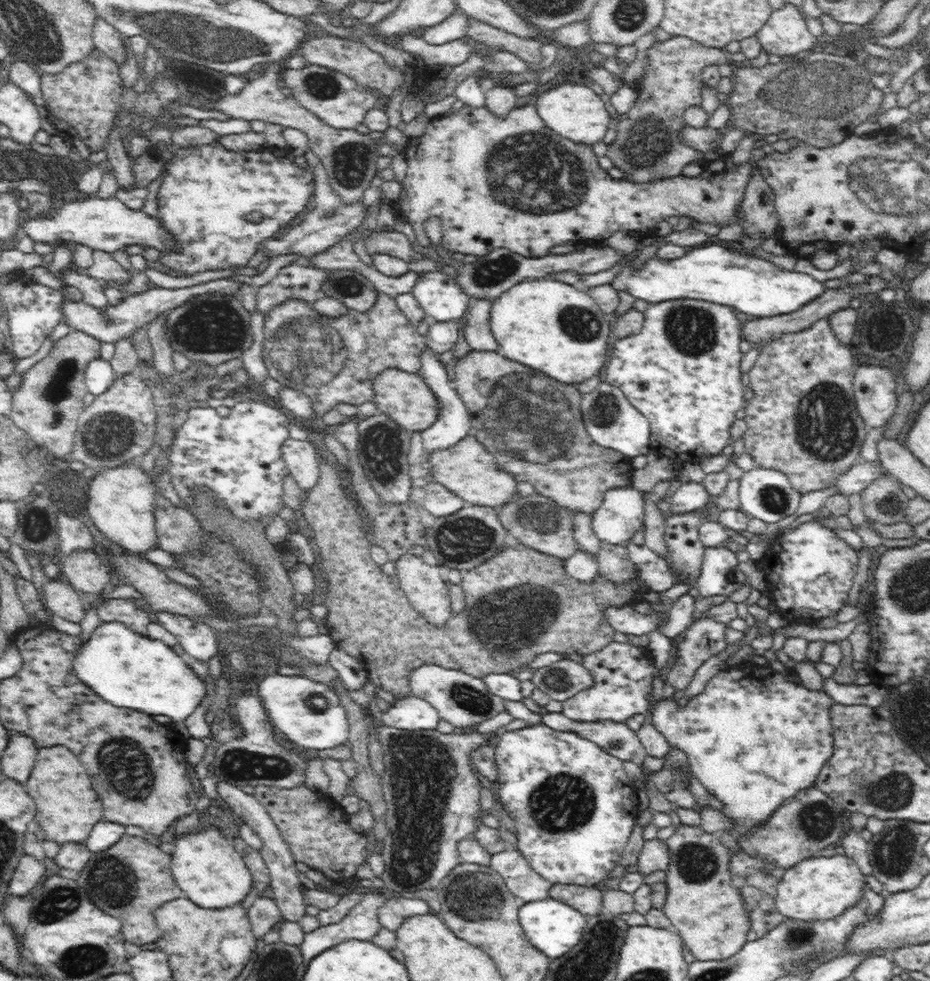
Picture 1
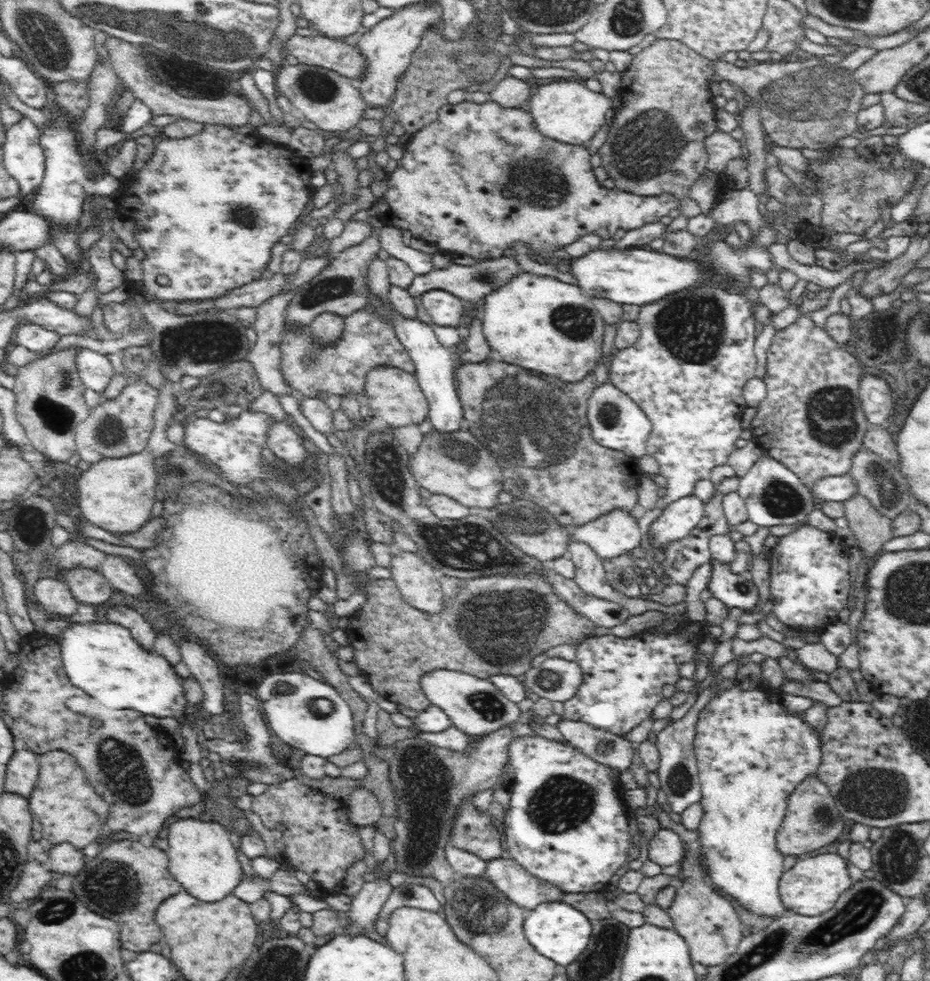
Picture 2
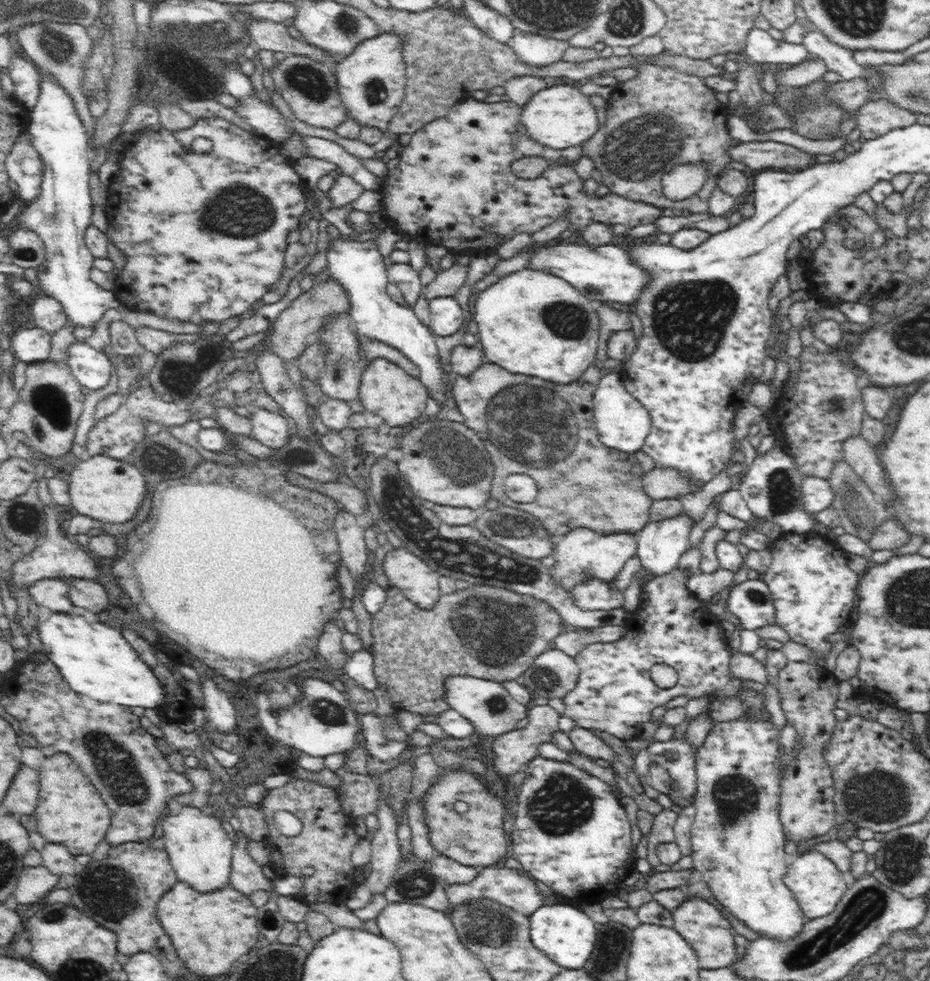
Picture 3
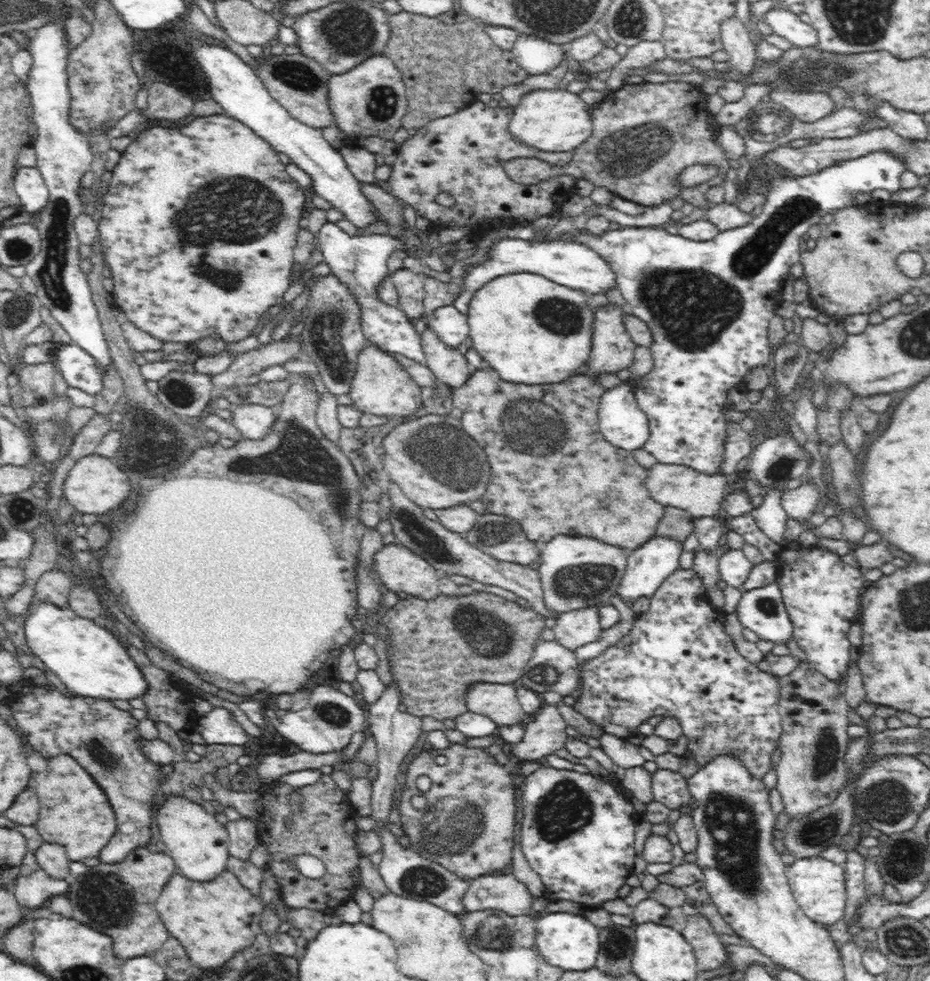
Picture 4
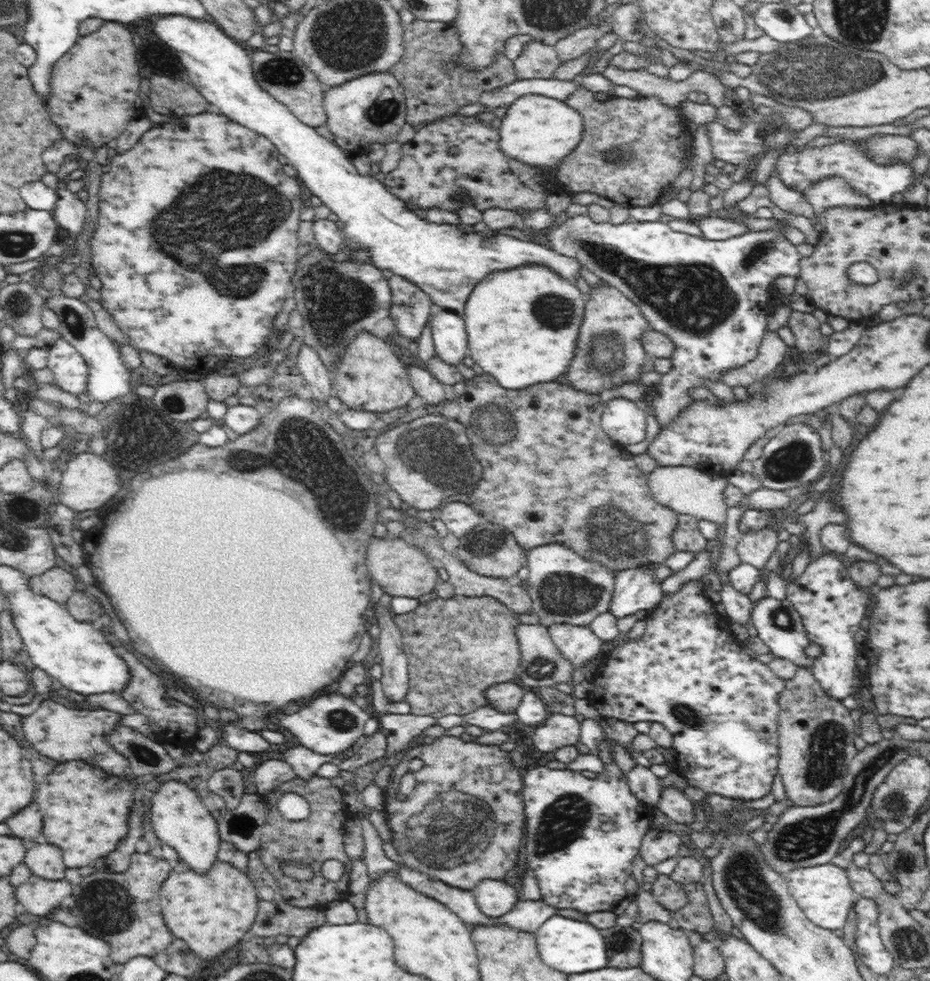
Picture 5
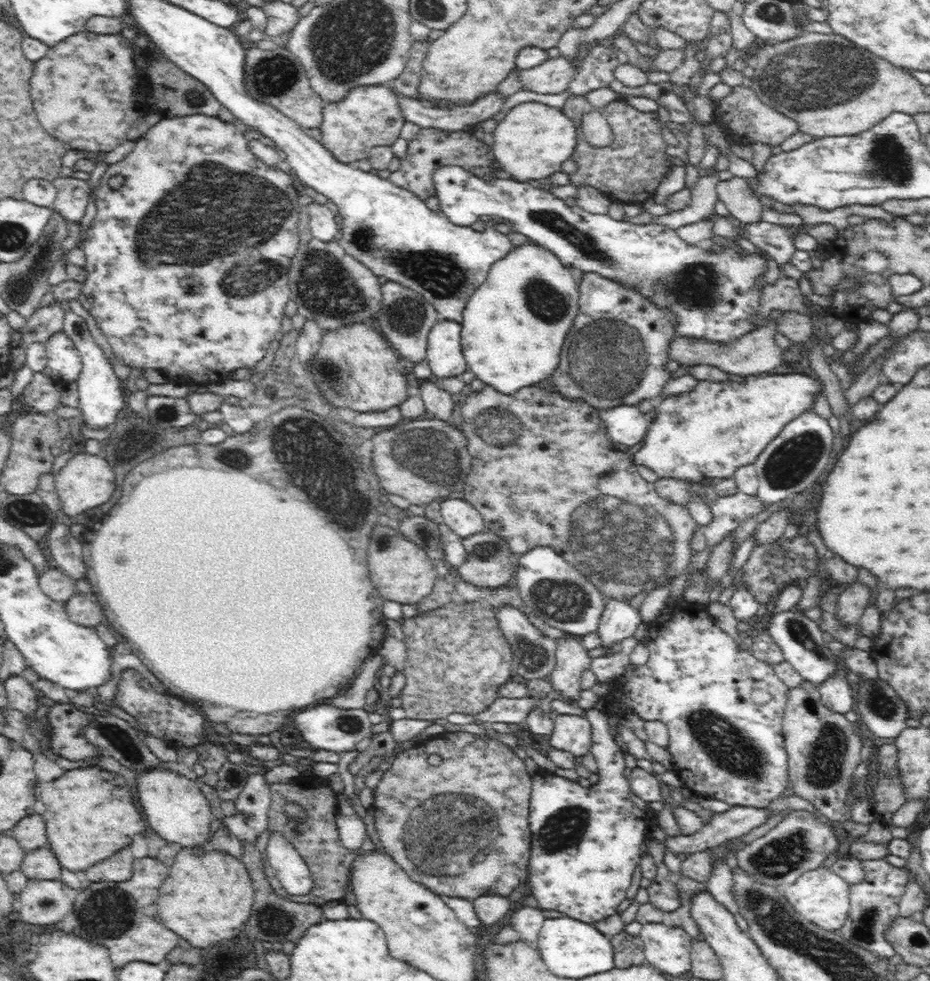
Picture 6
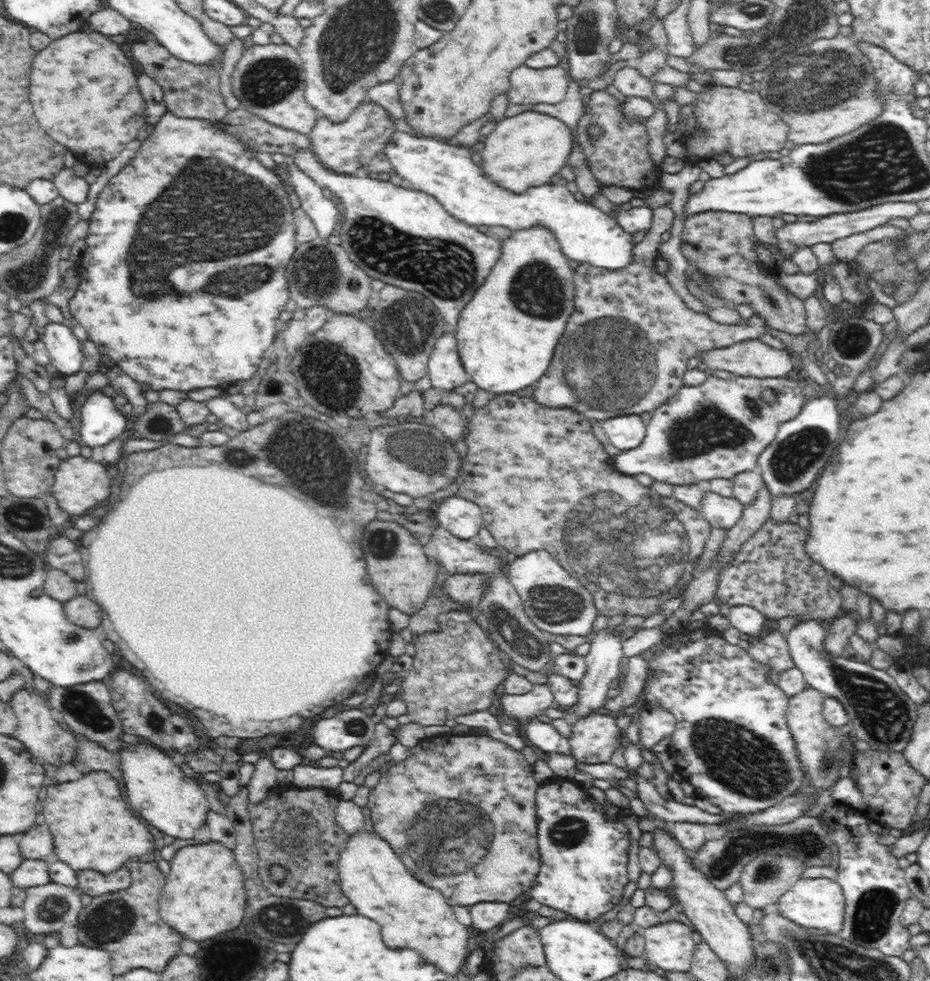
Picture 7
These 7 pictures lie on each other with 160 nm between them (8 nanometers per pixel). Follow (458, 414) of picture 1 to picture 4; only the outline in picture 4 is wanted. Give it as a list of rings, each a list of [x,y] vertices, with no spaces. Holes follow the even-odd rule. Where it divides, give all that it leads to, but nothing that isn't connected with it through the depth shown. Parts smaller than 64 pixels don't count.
[[[329,221],[322,225],[316,235],[324,256],[323,262],[328,264],[332,275],[336,275],[338,281],[348,287],[348,291],[354,295],[356,305],[360,307],[360,329],[366,344],[374,345],[387,353],[407,356],[426,365],[421,334],[416,331],[414,320],[410,320],[399,306],[386,304],[379,297],[380,283],[391,274],[387,265],[388,258],[399,247],[399,240],[389,234],[350,236]]]

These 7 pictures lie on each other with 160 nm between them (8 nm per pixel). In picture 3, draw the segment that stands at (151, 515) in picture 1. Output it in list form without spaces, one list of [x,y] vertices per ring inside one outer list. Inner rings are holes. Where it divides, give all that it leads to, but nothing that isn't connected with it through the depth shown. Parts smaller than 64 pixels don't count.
[[[105,455],[94,456],[86,461],[77,460],[74,468],[68,468],[68,472],[66,472],[68,476],[65,476],[69,484],[69,495],[74,510],[79,515],[88,516],[106,527],[128,522],[134,518],[138,508],[148,508],[148,506],[142,506],[142,500],[146,498],[146,478],[142,476],[138,466],[128,464],[128,462],[132,462],[132,460],[121,461]]]

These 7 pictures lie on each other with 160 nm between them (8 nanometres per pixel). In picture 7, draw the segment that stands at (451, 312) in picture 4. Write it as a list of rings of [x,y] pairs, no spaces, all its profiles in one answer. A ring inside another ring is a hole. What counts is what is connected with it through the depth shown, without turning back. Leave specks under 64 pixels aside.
[[[442,332],[438,336],[428,360],[428,376],[432,380],[432,388],[453,391],[471,380],[463,368],[455,333]]]

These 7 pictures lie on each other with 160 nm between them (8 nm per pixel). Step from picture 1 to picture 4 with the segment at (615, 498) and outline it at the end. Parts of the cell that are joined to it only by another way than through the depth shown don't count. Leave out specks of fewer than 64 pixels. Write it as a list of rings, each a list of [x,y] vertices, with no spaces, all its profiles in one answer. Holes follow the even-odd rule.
[[[555,536],[542,546],[541,556],[538,560],[540,562],[538,572],[543,587],[543,602],[546,603],[547,610],[553,614],[562,614],[580,610],[582,607],[604,607],[606,604],[610,604],[610,596],[617,592],[624,576],[628,555],[629,551],[623,550],[622,547],[615,547],[598,539],[587,538],[587,536]]]

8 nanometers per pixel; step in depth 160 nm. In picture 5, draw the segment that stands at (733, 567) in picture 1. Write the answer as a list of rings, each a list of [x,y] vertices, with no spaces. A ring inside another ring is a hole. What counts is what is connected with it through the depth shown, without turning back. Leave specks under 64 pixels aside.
[[[770,595],[762,596],[760,600],[752,602],[750,618],[757,629],[757,636],[761,638],[776,657],[791,660],[799,667],[812,666],[812,660],[804,654],[804,648],[811,643],[806,638],[806,629],[804,629],[802,617],[787,598],[776,599]]]

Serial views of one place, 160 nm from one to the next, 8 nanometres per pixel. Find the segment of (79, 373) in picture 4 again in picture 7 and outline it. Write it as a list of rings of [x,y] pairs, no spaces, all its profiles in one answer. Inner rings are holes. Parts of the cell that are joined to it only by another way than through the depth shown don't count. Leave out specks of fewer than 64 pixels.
[[[68,324],[60,328],[44,327],[39,339],[45,344],[50,362],[58,373],[67,378],[81,372],[82,358],[84,358],[80,352],[82,344],[72,333],[72,327],[69,328]]]

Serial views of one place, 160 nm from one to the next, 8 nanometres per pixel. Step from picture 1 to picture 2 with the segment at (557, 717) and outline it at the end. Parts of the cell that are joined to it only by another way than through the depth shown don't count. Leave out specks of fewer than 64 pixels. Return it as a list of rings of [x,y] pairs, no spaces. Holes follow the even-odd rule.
[[[561,719],[555,725],[563,738],[583,750],[596,762],[602,762],[615,770],[628,769],[636,747],[624,735],[615,735],[602,728],[594,728],[588,722]]]

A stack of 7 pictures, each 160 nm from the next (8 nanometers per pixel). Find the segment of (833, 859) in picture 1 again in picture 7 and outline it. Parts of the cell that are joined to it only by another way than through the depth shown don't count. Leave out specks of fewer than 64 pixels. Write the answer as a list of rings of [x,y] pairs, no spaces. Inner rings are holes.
[[[802,877],[790,890],[776,902],[780,915],[786,917],[799,927],[806,929],[820,929],[826,932],[838,933],[841,931],[845,916],[844,892],[836,880],[825,877]]]

